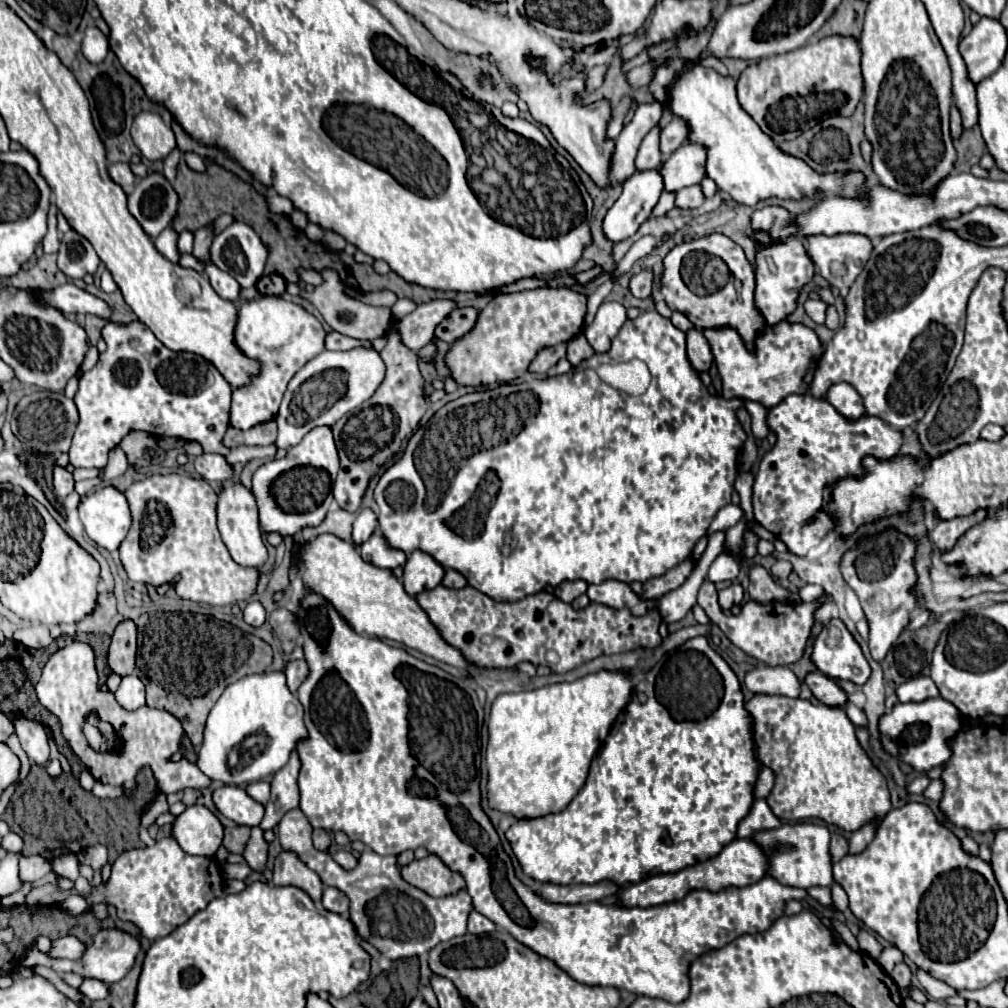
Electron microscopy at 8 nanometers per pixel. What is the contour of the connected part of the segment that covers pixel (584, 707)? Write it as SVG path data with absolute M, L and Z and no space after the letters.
M597 671L575 681L499 695L489 717L489 803L515 817L559 813L579 793L589 765L617 715L629 705L633 681L627 671Z

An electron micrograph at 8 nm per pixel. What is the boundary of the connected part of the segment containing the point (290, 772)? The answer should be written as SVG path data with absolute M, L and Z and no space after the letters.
M293 751L287 765L273 775L271 799L265 805L265 817L259 825L261 829L273 829L289 809L295 809L299 805L297 775L299 775L299 757L297 751Z

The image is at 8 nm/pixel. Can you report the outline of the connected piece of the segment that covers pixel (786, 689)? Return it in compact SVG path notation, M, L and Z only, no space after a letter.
M759 665L745 677L745 687L753 693L799 697L801 681L789 667L765 667Z

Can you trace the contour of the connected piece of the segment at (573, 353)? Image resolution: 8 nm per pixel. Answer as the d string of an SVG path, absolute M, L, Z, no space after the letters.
M579 333L577 337L573 337L571 341L569 341L569 345L567 345L567 359L569 359L569 363L575 367L575 365L579 365L583 359L587 359L587 357L591 357L595 351L593 351L593 347L589 345L589 341L585 339L585 335L583 333Z

